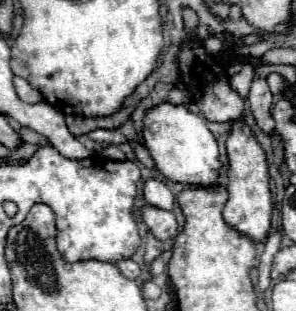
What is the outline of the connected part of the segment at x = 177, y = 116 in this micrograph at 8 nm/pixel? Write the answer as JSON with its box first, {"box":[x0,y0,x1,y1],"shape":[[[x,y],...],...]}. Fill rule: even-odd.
{"box":[143,102,219,186],"shape":[[[169,102],[157,104],[145,112],[143,118],[143,144],[149,150],[157,170],[181,184],[191,186],[215,186],[219,184],[219,148],[209,132],[205,120],[185,106],[173,106]]]}

